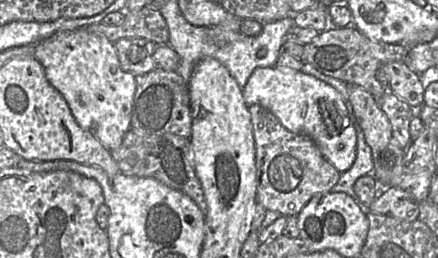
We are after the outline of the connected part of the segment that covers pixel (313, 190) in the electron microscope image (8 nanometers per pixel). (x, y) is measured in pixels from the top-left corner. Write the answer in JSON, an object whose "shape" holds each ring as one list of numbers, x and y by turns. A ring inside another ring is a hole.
{"shape":[[249,105,248,110,256,150,257,202,283,216,297,216,315,195,331,192,341,173,323,157,310,137,288,131,260,105]]}

